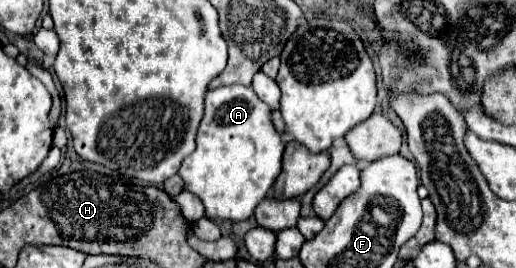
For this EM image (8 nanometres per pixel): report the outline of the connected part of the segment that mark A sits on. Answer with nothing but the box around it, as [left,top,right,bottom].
[180,85,284,221]

